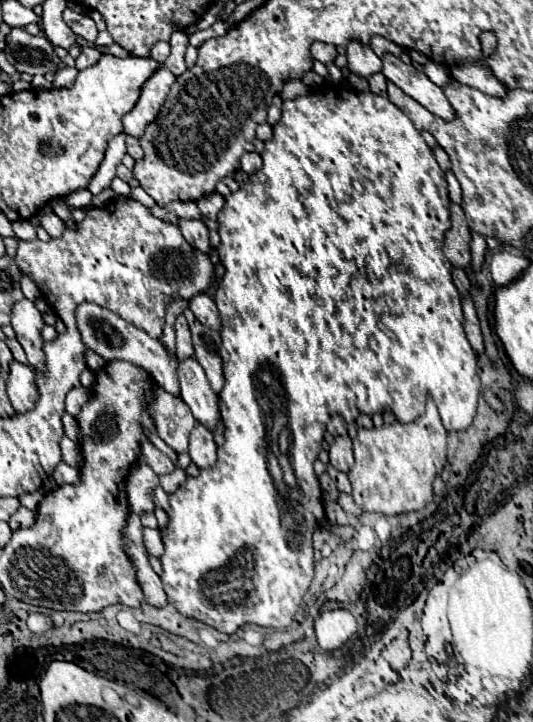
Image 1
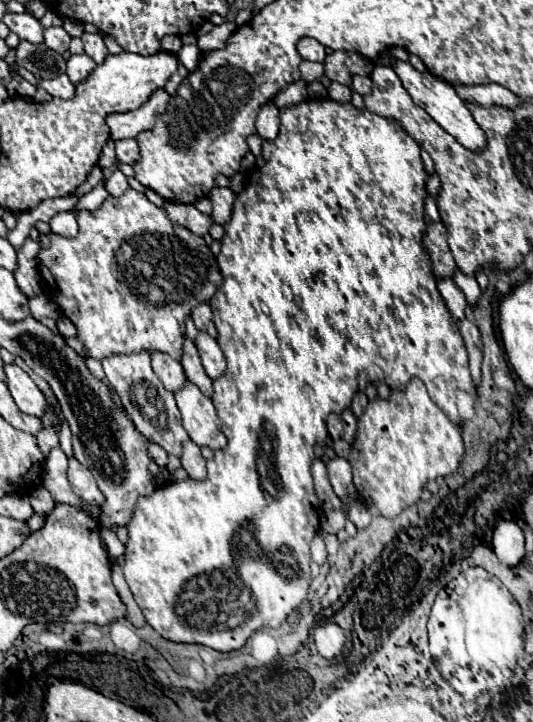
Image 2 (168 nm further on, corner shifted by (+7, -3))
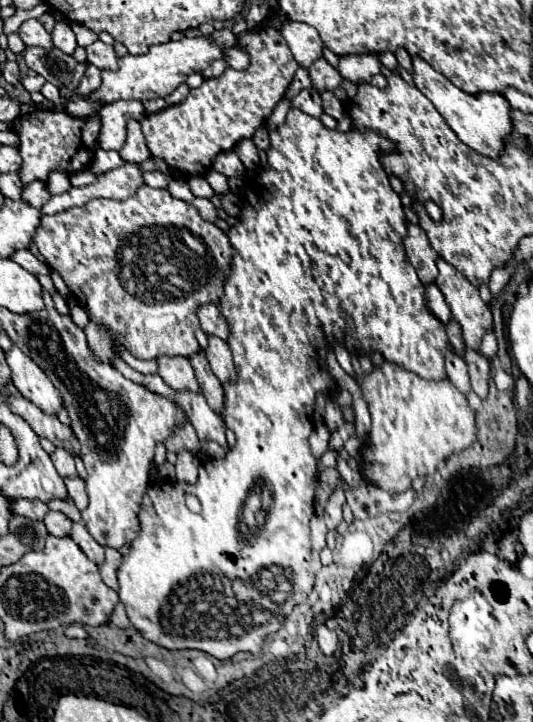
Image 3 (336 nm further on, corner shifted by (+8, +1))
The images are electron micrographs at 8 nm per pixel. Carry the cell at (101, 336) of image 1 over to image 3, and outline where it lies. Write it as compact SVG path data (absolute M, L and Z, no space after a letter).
M159 357L161 379L175 391L199 391L199 381L195 379L195 371L187 357Z

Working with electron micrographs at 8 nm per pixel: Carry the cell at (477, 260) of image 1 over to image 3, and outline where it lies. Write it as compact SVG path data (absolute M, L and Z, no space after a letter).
M437 259L439 275L435 285L445 297L453 319L459 323L463 333L463 343L471 351L479 351L485 331L491 327L491 309L479 297L475 285L471 285L455 267Z

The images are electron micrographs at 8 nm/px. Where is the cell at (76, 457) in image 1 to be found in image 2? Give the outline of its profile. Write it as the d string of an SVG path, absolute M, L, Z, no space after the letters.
M54 447L46 459L46 477L44 477L44 487L50 491L52 499L56 503L70 503L76 505L84 511L88 511L92 517L100 517L100 511L88 503L84 503L82 499L78 499L68 483L66 477L66 469L68 469L68 457L64 455L64 451L60 447Z

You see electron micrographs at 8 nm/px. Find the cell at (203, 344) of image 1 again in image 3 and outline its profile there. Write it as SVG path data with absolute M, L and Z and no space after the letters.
M211 335L209 347L205 349L205 353L207 353L207 361L219 381L235 381L237 371L235 371L235 363L231 357L231 349L223 339Z

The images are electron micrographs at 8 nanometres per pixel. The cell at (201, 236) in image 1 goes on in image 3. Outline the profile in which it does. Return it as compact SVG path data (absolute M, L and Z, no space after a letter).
M195 197L191 205L199 211L199 215L201 215L203 219L207 219L207 221L217 221L217 209L213 207L213 203L211 203L209 199L205 199L205 197Z

